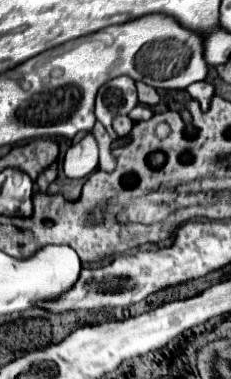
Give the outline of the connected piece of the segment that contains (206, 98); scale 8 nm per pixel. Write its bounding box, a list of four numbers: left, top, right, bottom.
[186,82,214,108]

